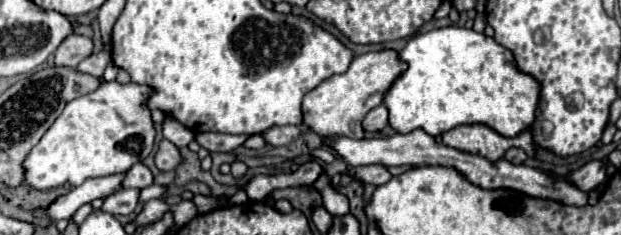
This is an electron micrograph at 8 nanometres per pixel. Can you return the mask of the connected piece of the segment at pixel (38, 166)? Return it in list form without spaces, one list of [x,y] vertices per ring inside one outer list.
[[[101,83],[93,93],[67,103],[43,139],[25,159],[25,183],[33,189],[49,189],[63,183],[81,185],[89,177],[107,177],[125,173],[137,161],[143,161],[155,143],[155,127],[149,105],[149,85]]]

